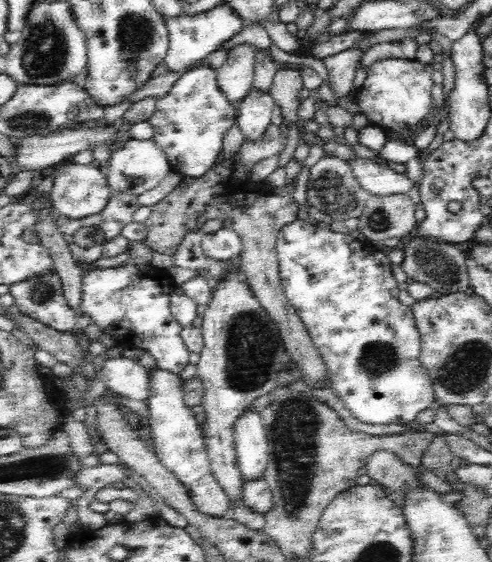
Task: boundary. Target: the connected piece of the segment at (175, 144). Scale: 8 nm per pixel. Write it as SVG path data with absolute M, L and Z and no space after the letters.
M208 66L195 67L187 71L167 94L156 98L155 112L149 118L149 124L153 126L152 140L159 148L163 149L173 172L179 172L184 178L198 179L211 172L212 168L221 158L223 138L229 128L235 126L238 114L235 107L225 99L216 80L216 70Z

